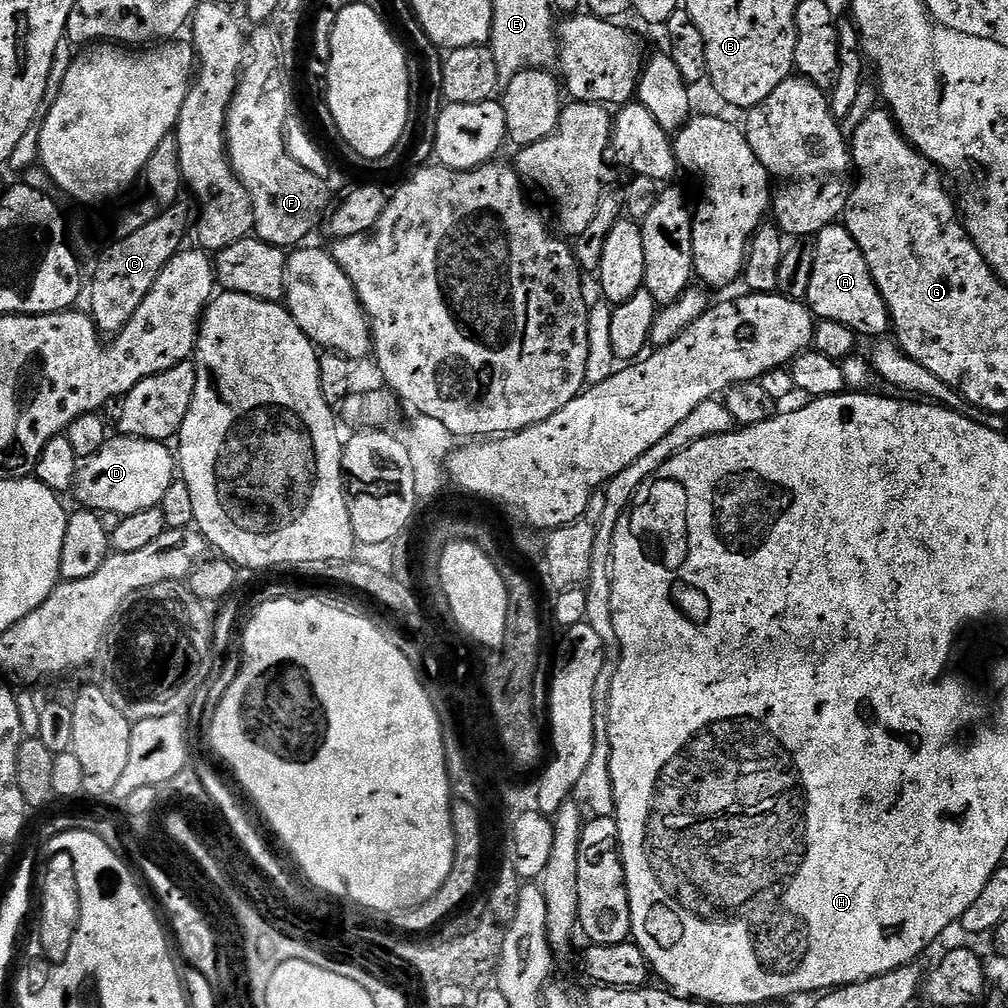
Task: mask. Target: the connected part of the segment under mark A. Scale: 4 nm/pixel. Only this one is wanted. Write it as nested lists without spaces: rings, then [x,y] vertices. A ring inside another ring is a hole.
[[[843,223],[826,226],[815,237],[816,265],[810,278],[806,303],[813,317],[845,324],[853,332],[864,336],[880,336],[889,331],[888,307],[872,277],[863,250],[854,242]]]

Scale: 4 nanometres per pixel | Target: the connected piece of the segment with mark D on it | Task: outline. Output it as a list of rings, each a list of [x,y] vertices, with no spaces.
[[[113,435],[89,460],[83,461],[76,476],[77,505],[101,514],[123,518],[138,514],[138,510],[160,507],[162,498],[170,490],[178,476],[178,460],[168,449],[167,443],[159,440],[143,440],[141,436]]]

